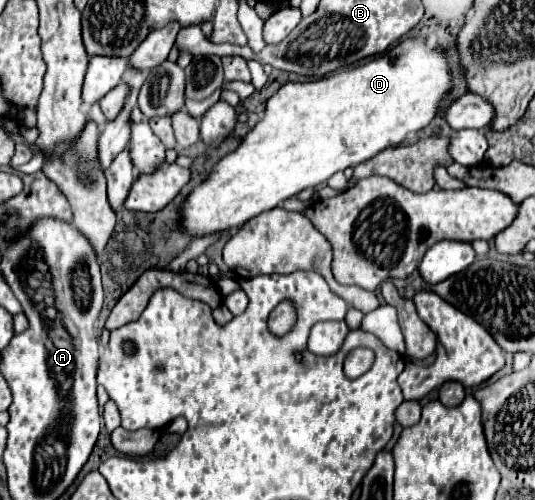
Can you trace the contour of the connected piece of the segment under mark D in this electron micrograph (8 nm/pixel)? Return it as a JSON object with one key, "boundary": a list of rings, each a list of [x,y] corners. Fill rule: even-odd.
{"boundary":[[[420,35],[400,41],[380,57],[372,57],[354,69],[336,71],[312,81],[282,85],[268,99],[264,119],[244,137],[242,145],[220,159],[210,177],[188,195],[182,207],[182,227],[190,235],[208,235],[242,227],[248,219],[274,209],[280,201],[286,201],[308,187],[326,183],[334,173],[344,171],[346,167],[356,167],[388,147],[398,147],[410,133],[428,127],[450,91],[450,55],[442,47],[430,47],[426,37]]]}

